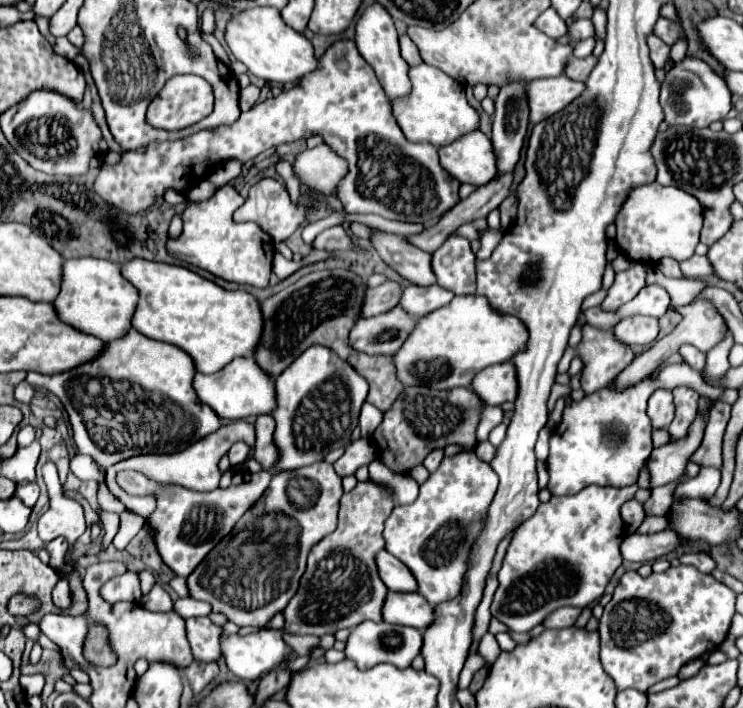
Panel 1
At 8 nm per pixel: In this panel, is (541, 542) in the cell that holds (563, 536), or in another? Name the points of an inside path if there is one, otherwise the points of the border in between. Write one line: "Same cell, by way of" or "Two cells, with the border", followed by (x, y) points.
Same cell, by way of (552, 545)

